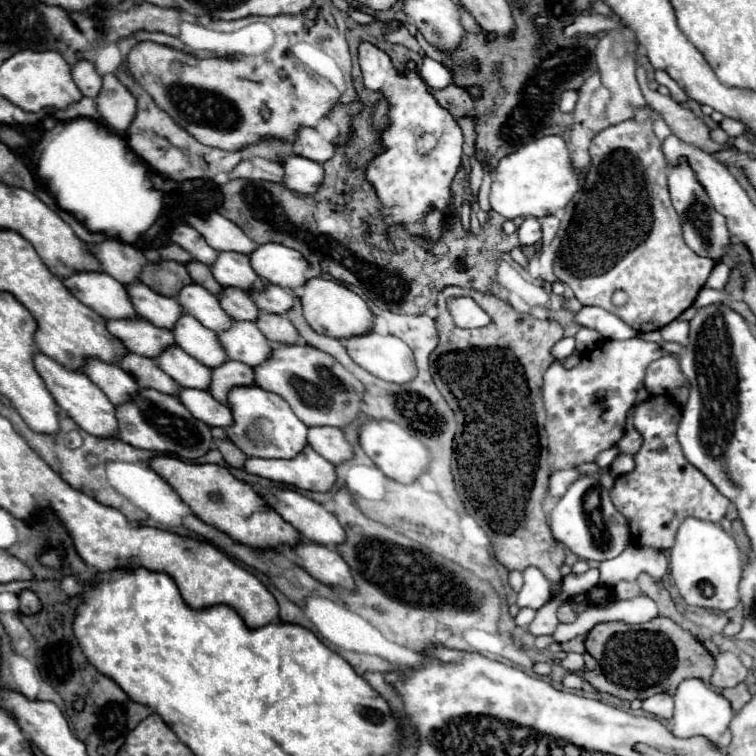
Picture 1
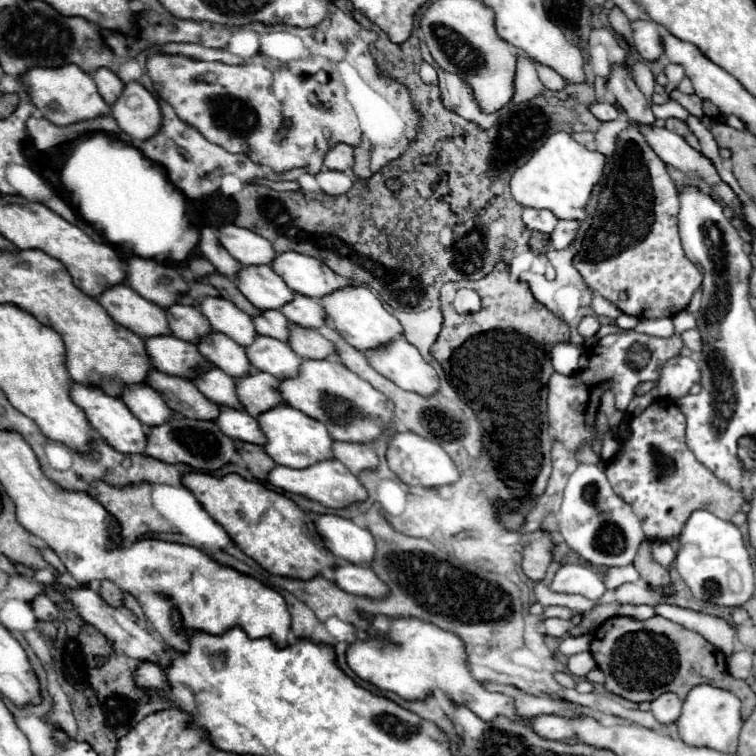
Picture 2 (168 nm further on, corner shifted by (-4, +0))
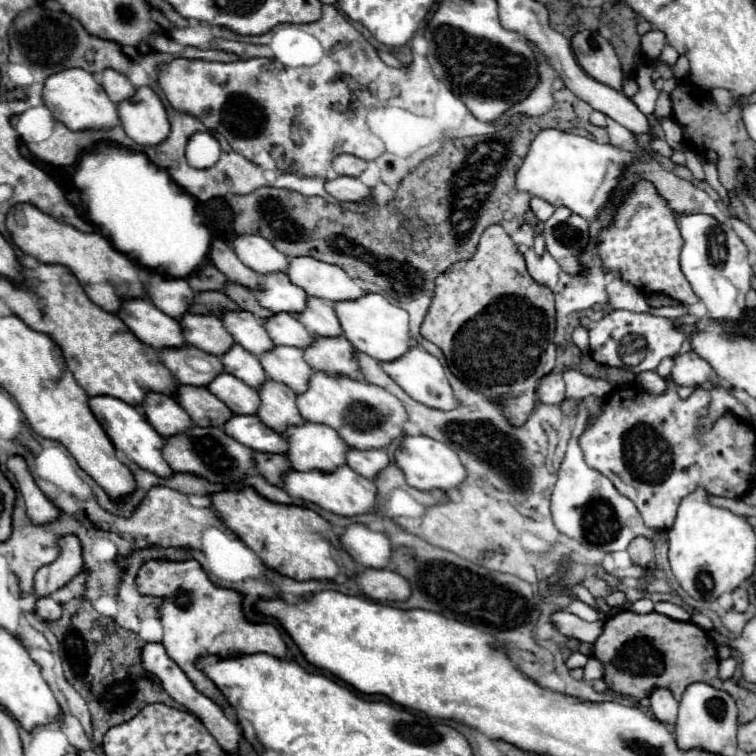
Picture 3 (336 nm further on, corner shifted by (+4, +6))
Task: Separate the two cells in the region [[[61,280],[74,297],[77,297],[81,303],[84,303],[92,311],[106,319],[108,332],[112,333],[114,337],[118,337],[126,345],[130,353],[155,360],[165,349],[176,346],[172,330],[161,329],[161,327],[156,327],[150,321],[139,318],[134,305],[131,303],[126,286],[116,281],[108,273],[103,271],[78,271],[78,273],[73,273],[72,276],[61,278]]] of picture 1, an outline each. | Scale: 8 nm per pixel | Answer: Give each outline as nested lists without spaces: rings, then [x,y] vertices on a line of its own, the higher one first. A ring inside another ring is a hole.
[[[78,271],[78,273],[73,273],[72,276],[61,278],[61,280],[74,297],[77,297],[81,303],[90,307],[92,311],[98,313],[98,315],[106,320],[139,318],[134,305],[131,303],[126,286],[116,281],[108,273],[104,273],[103,271]]]
[[[144,318],[106,320],[106,329],[118,337],[130,353],[156,359],[168,347],[176,346],[172,330],[161,329]]]

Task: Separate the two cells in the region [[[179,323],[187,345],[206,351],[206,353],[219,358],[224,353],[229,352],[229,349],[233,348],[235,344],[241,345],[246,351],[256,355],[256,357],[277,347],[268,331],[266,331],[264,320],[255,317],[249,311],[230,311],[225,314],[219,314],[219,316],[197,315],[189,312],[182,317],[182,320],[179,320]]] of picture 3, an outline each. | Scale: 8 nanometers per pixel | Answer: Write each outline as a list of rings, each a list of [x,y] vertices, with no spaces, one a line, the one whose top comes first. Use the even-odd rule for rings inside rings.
[[[239,310],[219,314],[222,324],[232,334],[235,344],[241,345],[246,351],[261,356],[277,347],[266,331],[264,320],[255,317],[249,311]]]
[[[189,312],[179,320],[187,345],[219,357],[229,352],[235,339],[222,319],[216,315],[197,315]]]

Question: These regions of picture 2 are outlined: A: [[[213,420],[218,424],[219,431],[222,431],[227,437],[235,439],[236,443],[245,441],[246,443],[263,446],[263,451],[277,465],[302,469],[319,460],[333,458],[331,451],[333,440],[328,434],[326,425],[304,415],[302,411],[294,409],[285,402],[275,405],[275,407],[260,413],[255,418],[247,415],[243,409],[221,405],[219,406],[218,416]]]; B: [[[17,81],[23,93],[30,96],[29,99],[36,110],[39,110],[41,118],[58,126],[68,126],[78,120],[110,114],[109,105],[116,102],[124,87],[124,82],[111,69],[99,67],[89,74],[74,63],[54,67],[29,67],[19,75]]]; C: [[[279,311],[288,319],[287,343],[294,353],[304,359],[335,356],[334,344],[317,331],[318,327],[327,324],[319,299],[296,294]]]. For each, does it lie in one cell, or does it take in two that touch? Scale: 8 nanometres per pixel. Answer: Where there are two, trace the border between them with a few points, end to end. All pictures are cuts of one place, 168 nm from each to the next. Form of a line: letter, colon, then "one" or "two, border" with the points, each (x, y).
A: two, border (256, 418), (259, 430), (264, 437), (263, 445)
B: two, border (91, 74), (91, 78), (97, 88), (97, 93), (108, 105)
C: two, border (289, 322), (310, 326), (316, 330)

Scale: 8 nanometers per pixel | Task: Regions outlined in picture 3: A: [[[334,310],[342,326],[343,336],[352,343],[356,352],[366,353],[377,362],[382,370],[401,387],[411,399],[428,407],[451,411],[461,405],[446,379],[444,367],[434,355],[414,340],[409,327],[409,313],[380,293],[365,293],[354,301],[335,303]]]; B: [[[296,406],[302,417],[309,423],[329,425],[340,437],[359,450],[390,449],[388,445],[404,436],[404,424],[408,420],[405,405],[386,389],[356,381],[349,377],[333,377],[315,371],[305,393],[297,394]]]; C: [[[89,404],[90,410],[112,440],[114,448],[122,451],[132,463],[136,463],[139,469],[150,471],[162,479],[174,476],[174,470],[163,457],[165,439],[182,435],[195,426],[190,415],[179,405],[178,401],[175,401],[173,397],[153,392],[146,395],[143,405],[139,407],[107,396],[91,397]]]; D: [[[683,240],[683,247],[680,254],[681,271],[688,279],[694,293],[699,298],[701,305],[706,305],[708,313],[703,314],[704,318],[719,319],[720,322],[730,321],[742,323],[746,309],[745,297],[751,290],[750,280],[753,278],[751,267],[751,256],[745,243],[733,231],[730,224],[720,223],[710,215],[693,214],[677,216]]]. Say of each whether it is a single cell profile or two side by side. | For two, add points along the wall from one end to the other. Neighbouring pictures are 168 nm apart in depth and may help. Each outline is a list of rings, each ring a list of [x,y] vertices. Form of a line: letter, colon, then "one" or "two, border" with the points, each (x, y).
A: two, border (415, 342), (408, 350), (394, 360), (381, 362)
B: one
C: two, border (141, 406), (141, 410), (149, 424), (164, 440)
D: one

